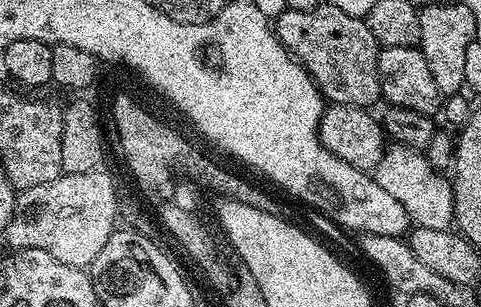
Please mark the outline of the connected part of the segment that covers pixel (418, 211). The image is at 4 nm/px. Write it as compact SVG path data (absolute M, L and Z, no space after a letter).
M396 142L386 147L375 169L375 178L387 194L392 194L399 206L407 210L410 221L418 228L443 230L454 223L453 185L442 173L432 168L426 153Z

